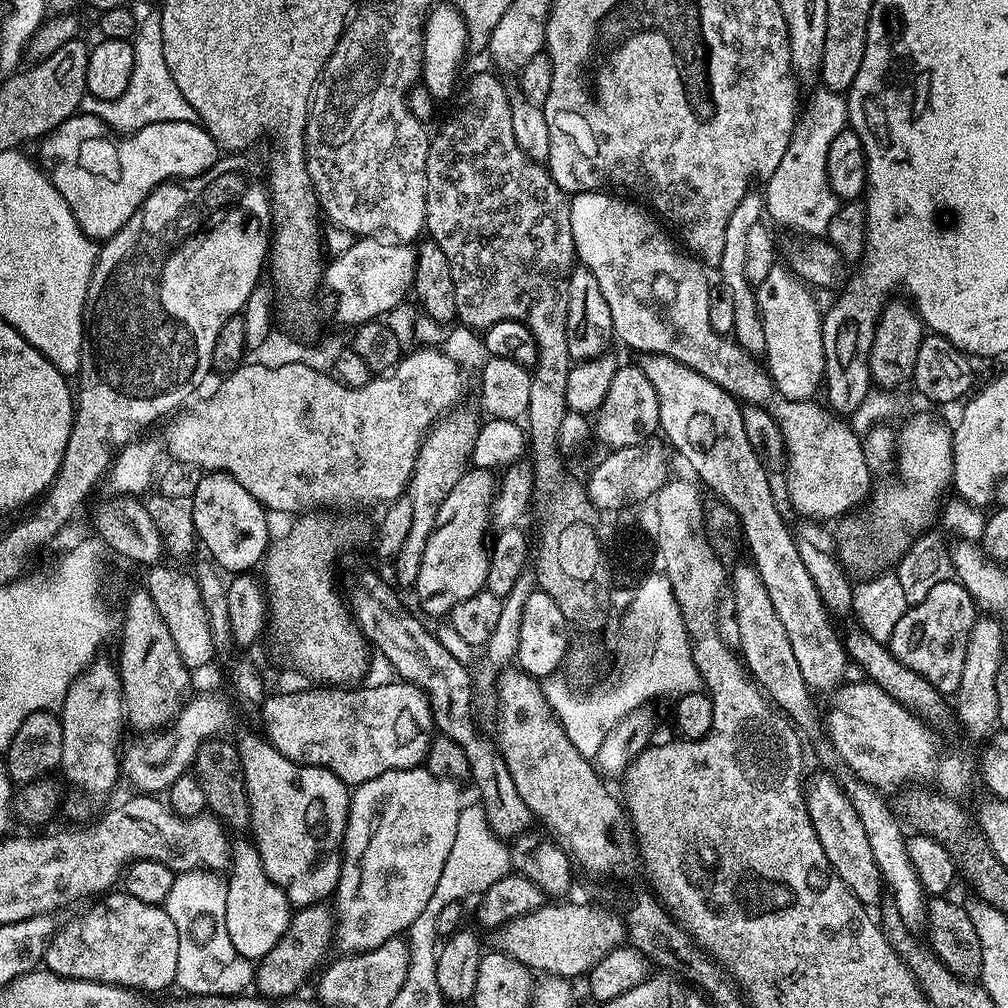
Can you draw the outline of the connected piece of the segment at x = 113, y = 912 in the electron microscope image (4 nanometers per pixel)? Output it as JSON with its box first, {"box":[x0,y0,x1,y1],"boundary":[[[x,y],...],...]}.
{"box":[43,890,178,993],"boundary":[[[123,890],[109,891],[93,904],[96,905],[81,916],[55,929],[44,952],[43,967],[66,978],[115,984],[141,993],[171,989],[178,970],[178,930],[174,930],[166,909],[159,904],[138,902]]]}

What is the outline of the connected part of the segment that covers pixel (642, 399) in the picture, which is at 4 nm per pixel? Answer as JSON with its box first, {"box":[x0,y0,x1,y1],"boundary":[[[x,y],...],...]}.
{"box":[594,363,660,449],"boundary":[[[635,363],[617,367],[614,382],[606,393],[606,402],[594,413],[594,436],[605,444],[605,449],[638,449],[645,440],[657,435],[660,427],[658,418],[658,394],[650,386],[650,378],[642,374]]]}

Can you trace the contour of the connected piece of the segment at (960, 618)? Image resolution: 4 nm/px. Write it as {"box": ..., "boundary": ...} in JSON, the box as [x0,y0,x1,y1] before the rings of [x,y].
{"box":[890,579,978,694],"boundary":[[[955,579],[938,583],[922,602],[906,609],[902,618],[898,620],[890,641],[890,649],[894,658],[902,662],[902,665],[908,666],[910,670],[914,670],[914,673],[920,674],[943,694],[954,694],[960,689],[962,666],[966,662],[966,642],[978,618],[978,605],[973,593],[967,592],[964,587],[963,583]]]}

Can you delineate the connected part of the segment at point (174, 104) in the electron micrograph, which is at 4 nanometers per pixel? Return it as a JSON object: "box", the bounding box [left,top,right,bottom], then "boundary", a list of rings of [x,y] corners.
{"box":[83,10,197,134],"boundary":[[[152,10],[145,20],[143,17],[139,21],[131,46],[134,50],[134,70],[130,74],[130,86],[126,86],[126,91],[113,100],[100,100],[96,96],[85,95],[83,111],[89,116],[97,116],[116,134],[131,134],[158,122],[197,123],[194,106],[182,98],[182,90],[178,90],[166,66],[166,54],[162,54],[162,22],[159,11]]]}

